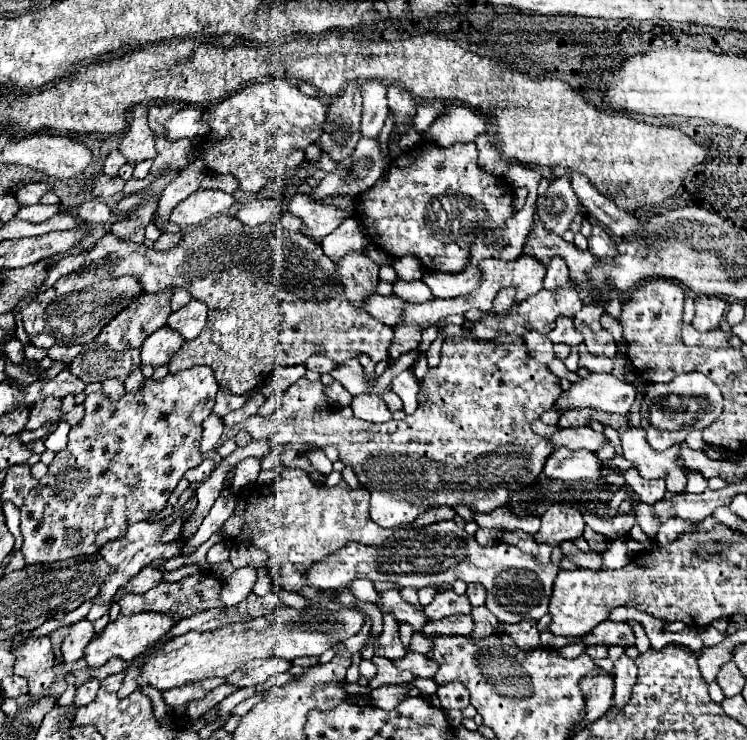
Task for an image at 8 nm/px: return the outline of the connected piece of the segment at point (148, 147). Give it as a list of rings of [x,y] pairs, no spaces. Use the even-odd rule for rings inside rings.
[[[144,106],[134,108],[134,120],[128,126],[124,140],[120,142],[120,152],[130,164],[138,164],[142,160],[156,156],[154,132],[148,128],[148,110]]]

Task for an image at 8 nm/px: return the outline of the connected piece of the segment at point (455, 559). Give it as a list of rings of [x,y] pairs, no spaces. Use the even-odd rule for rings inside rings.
[[[448,520],[424,528],[398,530],[390,540],[386,540],[380,546],[350,542],[342,546],[336,554],[314,564],[314,568],[310,568],[308,572],[308,580],[310,586],[332,590],[344,588],[354,578],[368,578],[372,582],[388,580],[394,582],[398,588],[424,588],[434,584],[450,584],[454,580],[474,582],[486,588],[488,610],[500,622],[514,624],[524,618],[540,620],[548,612],[548,598],[556,574],[558,564],[536,564],[536,560],[530,554],[524,554],[522,550],[510,544],[482,548],[474,536],[466,534],[464,528],[458,528],[454,520]],[[452,542],[454,546],[448,546]]]

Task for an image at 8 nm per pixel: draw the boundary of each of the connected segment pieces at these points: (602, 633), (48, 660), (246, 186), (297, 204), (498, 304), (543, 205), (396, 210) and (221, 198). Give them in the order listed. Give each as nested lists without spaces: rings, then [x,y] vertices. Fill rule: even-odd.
[[[604,620],[604,624],[600,624],[590,636],[584,638],[586,646],[594,646],[594,644],[620,644],[620,646],[634,646],[634,630],[628,622],[612,622],[612,620]]]
[[[34,638],[26,640],[24,648],[16,654],[14,674],[28,680],[32,696],[46,696],[50,686],[54,684],[54,652],[50,646],[50,638]]]
[[[288,80],[252,84],[234,96],[214,104],[206,112],[212,132],[200,144],[206,166],[218,174],[232,174],[246,192],[260,192],[268,180],[282,180],[304,160],[304,148],[314,144],[326,120],[326,106],[320,98],[302,94]]]
[[[297,193],[288,204],[290,213],[302,220],[300,232],[312,242],[322,242],[324,236],[332,234],[346,218],[354,216],[352,208],[336,208],[312,202],[306,194]]]
[[[508,286],[508,288],[502,288],[502,290],[498,292],[498,298],[494,298],[494,308],[492,308],[492,312],[502,314],[502,312],[512,310],[514,306],[518,306],[518,304],[516,304],[516,288],[514,288],[514,286]]]
[[[566,176],[550,182],[548,192],[538,196],[536,206],[542,224],[548,228],[548,232],[558,236],[564,236],[564,232],[570,228],[570,222],[580,212],[580,202],[576,200],[576,194]]]
[[[422,142],[414,150],[408,150],[400,158],[392,160],[392,166],[382,176],[382,180],[356,198],[356,216],[364,224],[370,240],[394,258],[402,258],[408,254],[420,258],[426,270],[440,270],[448,274],[462,272],[470,260],[470,242],[476,240],[476,230],[480,230],[482,224],[488,222],[486,218],[490,218],[490,228],[502,228],[514,214],[512,186],[504,178],[480,170],[476,164],[476,156],[478,150],[470,142],[454,144],[450,148],[438,148],[434,144]],[[474,206],[478,206],[480,212],[486,212],[486,218],[482,216],[474,220]]]
[[[196,190],[172,210],[170,220],[178,226],[204,224],[232,208],[236,202],[234,194],[226,194],[222,190]]]

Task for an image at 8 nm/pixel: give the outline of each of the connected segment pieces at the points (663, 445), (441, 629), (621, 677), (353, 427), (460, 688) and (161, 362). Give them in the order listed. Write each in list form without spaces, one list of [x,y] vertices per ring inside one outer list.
[[[682,426],[676,432],[668,432],[668,430],[658,430],[658,428],[648,428],[648,436],[646,440],[650,442],[650,446],[654,450],[666,450],[676,442],[684,442],[684,438],[688,436],[688,426]]]
[[[454,614],[446,616],[440,620],[428,620],[426,626],[422,628],[422,634],[432,636],[432,634],[472,634],[474,630],[474,620],[470,614]]]
[[[622,654],[616,660],[614,666],[614,708],[624,708],[626,702],[630,700],[632,694],[632,684],[634,684],[634,676],[636,676],[636,664],[632,658],[628,658],[626,654]]]
[[[500,336],[492,342],[448,338],[442,344],[440,364],[428,368],[426,376],[428,378],[422,382],[426,402],[422,402],[418,410],[404,420],[376,424],[354,416],[344,418],[340,410],[328,402],[322,382],[300,378],[284,392],[282,404],[272,416],[262,418],[260,414],[254,414],[244,422],[230,426],[230,434],[244,430],[252,436],[252,440],[270,440],[270,454],[284,452],[288,444],[314,444],[318,448],[336,446],[340,460],[350,464],[360,484],[370,490],[370,516],[382,528],[406,528],[406,524],[414,522],[422,512],[434,506],[456,508],[464,504],[474,512],[492,512],[502,506],[510,508],[510,496],[520,492],[522,486],[526,488],[534,484],[550,456],[552,444],[534,434],[530,424],[538,420],[544,410],[552,408],[558,394],[562,394],[558,380],[548,366],[530,356],[520,336]]]
[[[462,682],[440,686],[436,696],[440,698],[440,704],[444,710],[464,710],[470,704],[470,692]]]
[[[160,328],[152,336],[148,336],[142,344],[142,364],[150,364],[152,368],[166,366],[174,358],[174,354],[184,344],[178,332],[168,332],[168,328]]]

